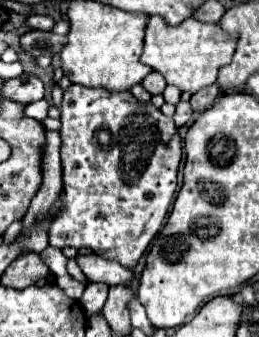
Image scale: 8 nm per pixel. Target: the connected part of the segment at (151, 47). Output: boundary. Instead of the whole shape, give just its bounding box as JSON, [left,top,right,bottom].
[140,16,232,92]

